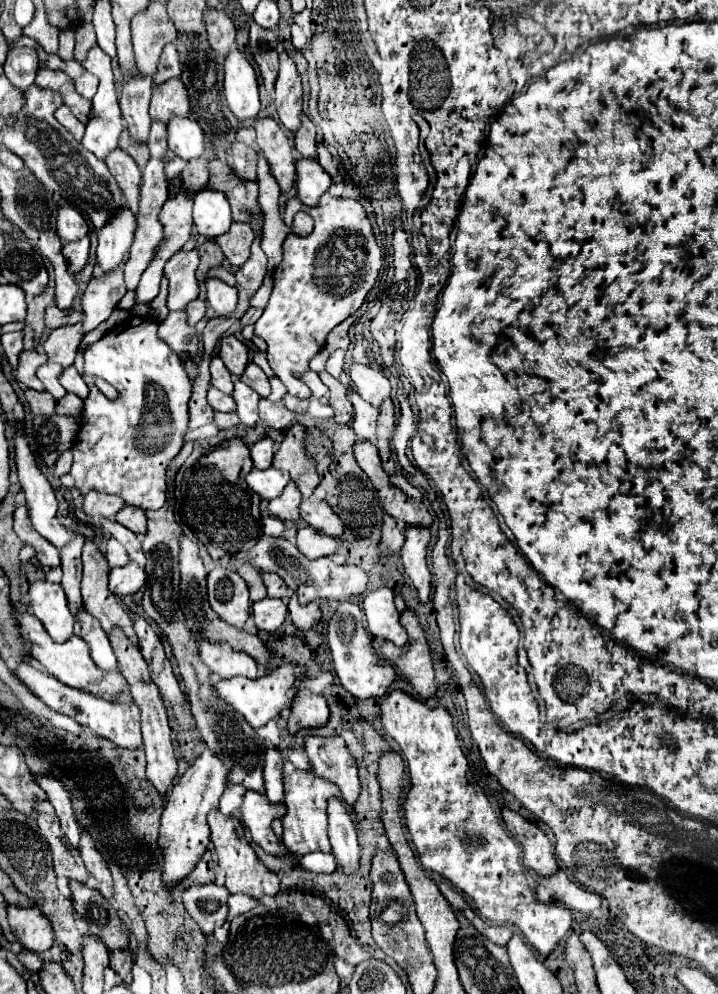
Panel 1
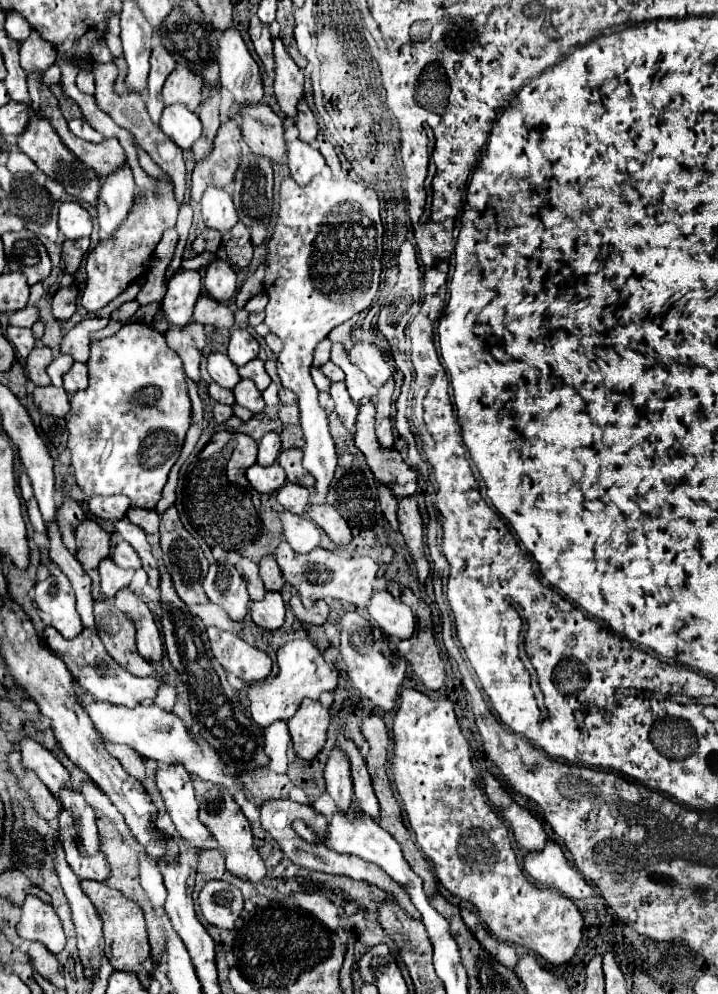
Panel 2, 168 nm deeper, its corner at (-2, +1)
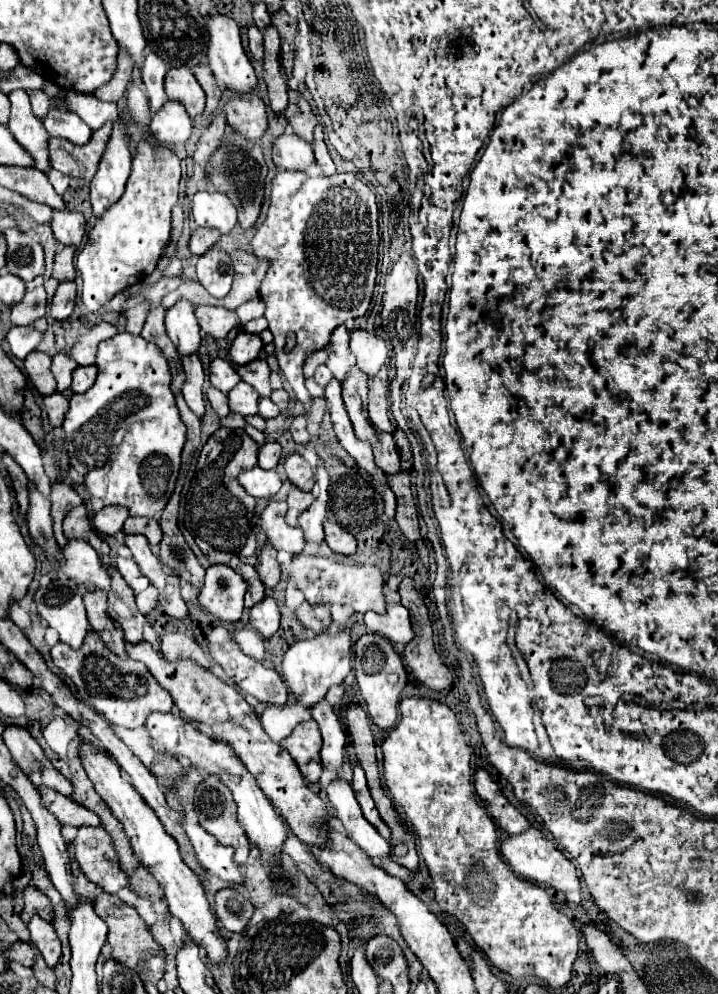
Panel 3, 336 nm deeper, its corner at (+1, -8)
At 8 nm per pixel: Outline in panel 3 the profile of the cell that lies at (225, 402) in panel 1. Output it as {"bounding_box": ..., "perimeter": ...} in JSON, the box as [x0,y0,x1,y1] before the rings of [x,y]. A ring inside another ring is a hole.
{"bounding_box":[208,388,230,416],"perimeter":[[[208,388],[208,400],[210,400],[210,404],[212,404],[212,408],[214,408],[214,412],[218,414],[218,416],[228,416],[230,414],[230,408],[228,408],[228,396],[224,394],[224,392],[220,392],[220,390],[216,390],[216,388]]]}

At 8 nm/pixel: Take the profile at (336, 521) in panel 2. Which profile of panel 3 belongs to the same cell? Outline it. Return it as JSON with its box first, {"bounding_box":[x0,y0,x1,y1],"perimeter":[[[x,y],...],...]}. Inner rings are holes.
{"bounding_box":[324,522,356,554],"perimeter":[[[324,522],[324,532],[326,532],[326,544],[330,546],[330,550],[338,552],[338,554],[354,554],[356,552],[356,538],[344,530],[340,524],[336,522]]]}

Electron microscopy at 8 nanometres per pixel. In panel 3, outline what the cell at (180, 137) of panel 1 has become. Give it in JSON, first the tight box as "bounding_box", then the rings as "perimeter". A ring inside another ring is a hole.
{"bounding_box":[150,102,194,146],"perimeter":[[[166,102],[154,116],[150,132],[162,146],[184,146],[192,136],[194,122],[178,102]]]}

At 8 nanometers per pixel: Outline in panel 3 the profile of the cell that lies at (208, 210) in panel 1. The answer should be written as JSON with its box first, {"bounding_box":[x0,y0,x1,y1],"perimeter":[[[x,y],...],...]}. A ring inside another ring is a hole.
{"bounding_box":[192,192,236,234],"perimeter":[[[196,192],[192,198],[192,216],[198,226],[218,228],[222,234],[228,234],[236,224],[236,208],[220,192]]]}

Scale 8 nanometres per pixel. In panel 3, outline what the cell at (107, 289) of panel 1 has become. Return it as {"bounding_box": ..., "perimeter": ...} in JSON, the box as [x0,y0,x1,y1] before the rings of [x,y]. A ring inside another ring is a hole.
{"bounding_box":[76,140,180,312],"perimeter":[[[140,140],[138,154],[132,160],[132,174],[126,192],[92,226],[86,246],[78,252],[76,266],[82,274],[82,304],[96,312],[116,292],[144,282],[158,264],[158,258],[170,236],[170,210],[178,202],[180,160],[166,146],[152,148]]]}

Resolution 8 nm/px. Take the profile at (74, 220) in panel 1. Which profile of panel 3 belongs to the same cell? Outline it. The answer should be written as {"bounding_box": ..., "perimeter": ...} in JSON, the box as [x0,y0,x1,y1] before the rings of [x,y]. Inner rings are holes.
{"bounding_box":[52,210,86,246],"perimeter":[[[54,210],[52,216],[54,238],[64,246],[80,246],[86,234],[86,218],[72,210]]]}

